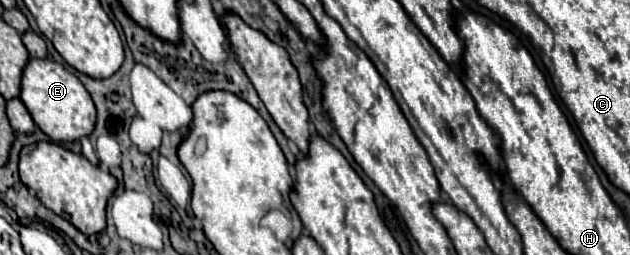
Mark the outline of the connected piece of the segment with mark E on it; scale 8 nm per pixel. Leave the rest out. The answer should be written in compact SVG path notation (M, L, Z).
M50 58L28 62L22 74L20 100L28 108L36 126L54 142L80 140L82 136L90 136L96 126L96 108L82 82L62 64Z

